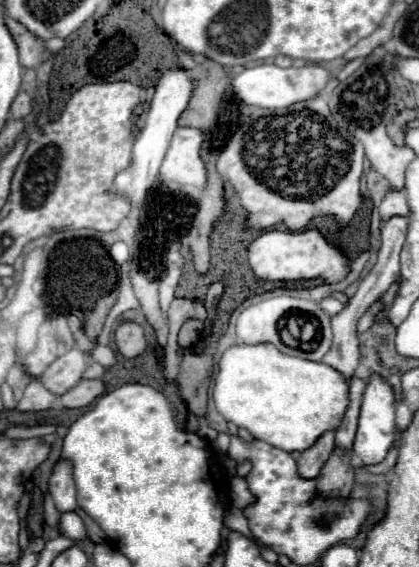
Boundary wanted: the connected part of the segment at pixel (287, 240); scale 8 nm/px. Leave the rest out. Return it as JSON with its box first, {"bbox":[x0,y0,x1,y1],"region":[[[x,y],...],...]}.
{"bbox":[248,229,350,285],"region":[[[306,229],[306,231],[298,231],[298,233],[264,231],[260,237],[256,237],[250,243],[248,261],[250,261],[250,267],[254,269],[256,277],[260,277],[264,281],[292,281],[292,279],[316,279],[316,277],[322,277],[324,283],[332,285],[332,283],[340,283],[350,273],[348,255],[342,249],[338,249],[336,245],[332,245],[318,229]]]}

